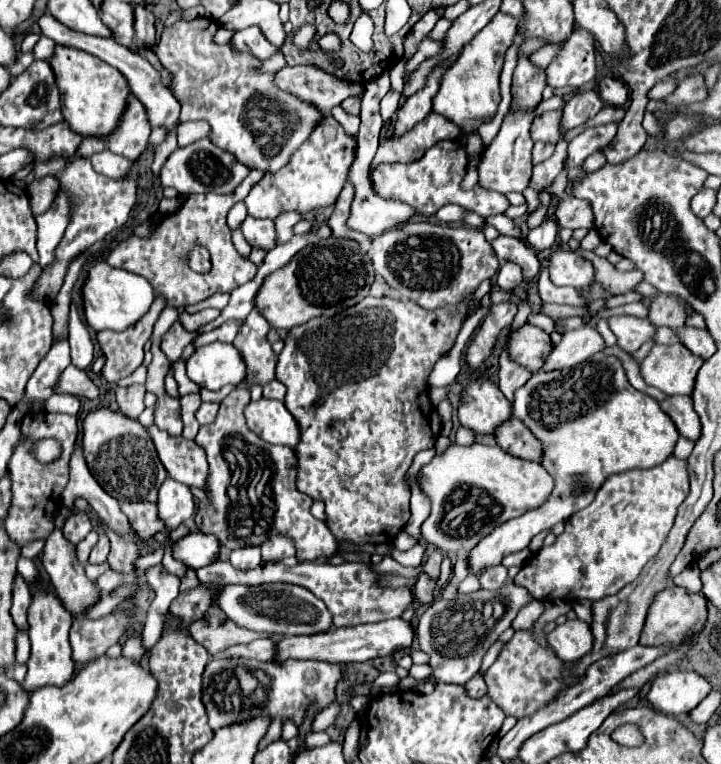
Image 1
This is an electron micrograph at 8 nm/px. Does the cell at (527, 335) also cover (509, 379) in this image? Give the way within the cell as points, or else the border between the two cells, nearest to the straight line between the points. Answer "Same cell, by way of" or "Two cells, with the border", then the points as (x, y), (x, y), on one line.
Two cells, with the border (506, 346), (510, 358), (514, 360), (514, 362), (521, 364), (523, 367), (526, 367), (530, 372), (532, 372), (532, 374)

